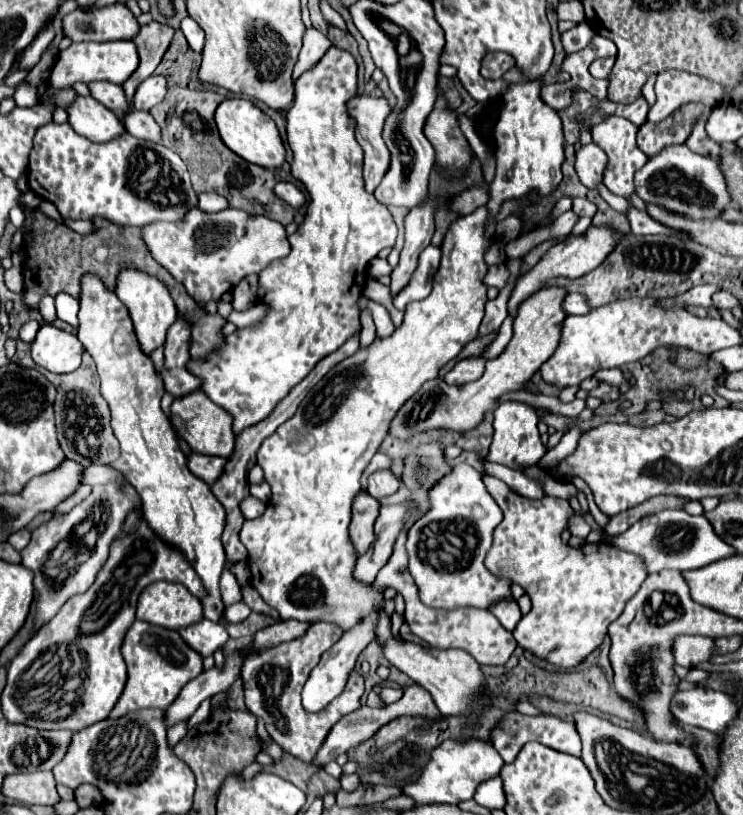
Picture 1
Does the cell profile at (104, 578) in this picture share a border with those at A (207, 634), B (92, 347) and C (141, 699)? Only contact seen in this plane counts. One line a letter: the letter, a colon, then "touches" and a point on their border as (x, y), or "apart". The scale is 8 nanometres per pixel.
A: apart
B: touches (176, 547)
C: touches (126, 667)

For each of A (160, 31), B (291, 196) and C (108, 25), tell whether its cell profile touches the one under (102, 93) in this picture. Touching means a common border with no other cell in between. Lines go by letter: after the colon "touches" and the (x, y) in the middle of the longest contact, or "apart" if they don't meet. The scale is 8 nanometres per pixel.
A: touches (125, 94)
B: apart
C: apart

